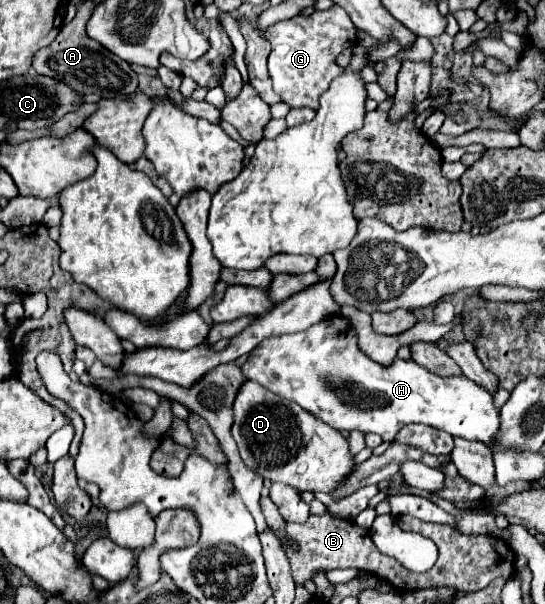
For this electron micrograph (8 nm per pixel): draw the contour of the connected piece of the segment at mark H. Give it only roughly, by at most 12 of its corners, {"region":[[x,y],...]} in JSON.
{"region":[[342,316],[264,340],[242,370],[340,432],[426,424],[496,442],[464,376],[380,366]]}

